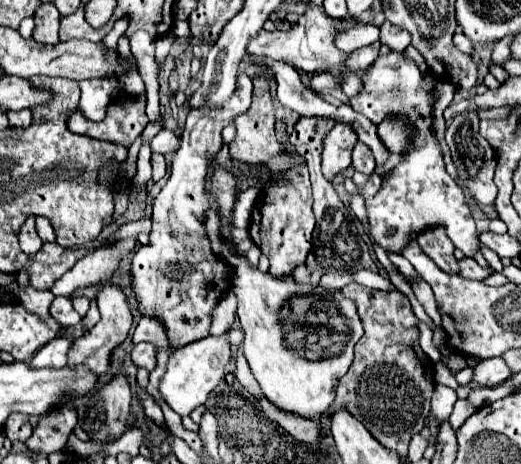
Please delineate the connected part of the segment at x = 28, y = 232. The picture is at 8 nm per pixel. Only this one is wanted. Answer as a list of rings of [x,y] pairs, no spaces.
[[[34,217],[26,219],[26,223],[24,223],[24,227],[20,229],[20,235],[18,235],[18,237],[20,237],[20,249],[22,249],[26,255],[30,255],[30,257],[42,249],[42,239],[38,237],[36,227],[34,227]]]

